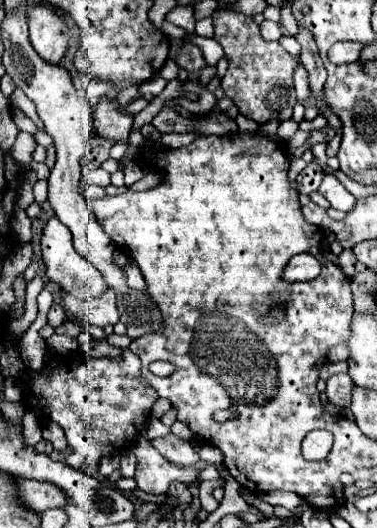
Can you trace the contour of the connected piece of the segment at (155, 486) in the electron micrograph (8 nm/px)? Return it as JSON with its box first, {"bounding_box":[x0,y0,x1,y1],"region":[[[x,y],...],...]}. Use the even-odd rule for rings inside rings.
{"bounding_box":[133,437,195,495],"region":[[[137,437],[133,443],[133,453],[137,457],[137,487],[151,495],[165,495],[169,483],[173,481],[193,481],[195,473],[193,469],[185,469],[181,475],[181,469],[165,461],[155,449],[151,449],[149,441],[145,437]]]}

